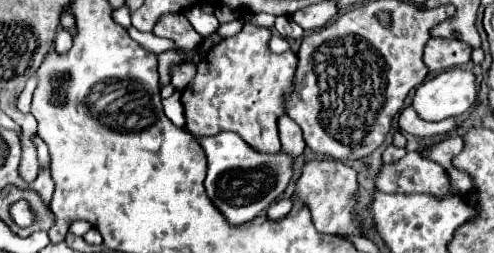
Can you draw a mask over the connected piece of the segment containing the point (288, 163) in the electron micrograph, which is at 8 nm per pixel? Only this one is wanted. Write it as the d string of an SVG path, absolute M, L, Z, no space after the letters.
M222 131L216 135L194 135L208 157L206 191L212 203L226 215L230 225L246 223L268 209L286 189L294 173L294 157L278 153L262 153L250 147L238 133Z

